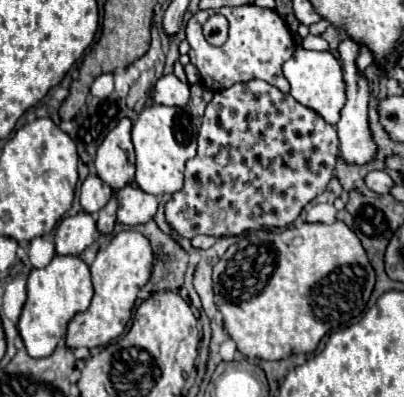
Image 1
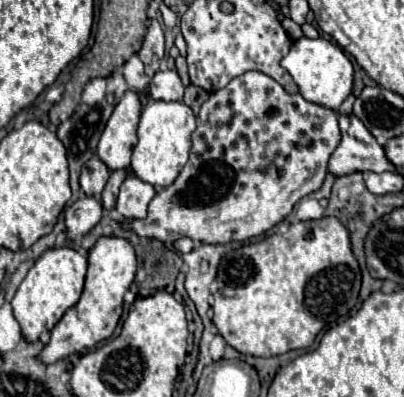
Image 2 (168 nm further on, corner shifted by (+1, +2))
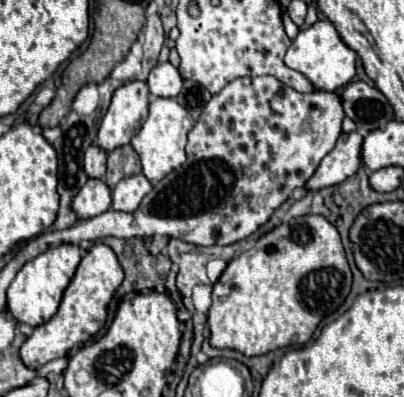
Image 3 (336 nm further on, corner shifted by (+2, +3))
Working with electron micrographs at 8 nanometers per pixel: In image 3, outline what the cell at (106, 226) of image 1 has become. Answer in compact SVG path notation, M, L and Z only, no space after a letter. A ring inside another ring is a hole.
M128 144L128 146L116 148L114 152L108 154L108 172L104 176L104 182L110 188L114 188L122 178L134 176L134 174L140 174L140 172L142 172L140 158L134 152L134 148Z

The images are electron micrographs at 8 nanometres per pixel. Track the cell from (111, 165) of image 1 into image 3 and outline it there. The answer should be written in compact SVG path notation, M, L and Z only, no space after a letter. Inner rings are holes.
M128 82L120 86L110 102L98 130L98 146L106 152L130 144L136 128L148 114L148 86L144 82Z

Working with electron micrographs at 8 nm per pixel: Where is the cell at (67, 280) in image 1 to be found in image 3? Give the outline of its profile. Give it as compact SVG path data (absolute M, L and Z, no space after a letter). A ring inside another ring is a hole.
M62 244L58 248L48 248L38 254L34 260L26 262L22 270L16 274L8 288L8 310L16 318L16 322L24 322L32 328L46 324L58 310L64 290L68 288L74 272L82 260L82 250L76 244Z

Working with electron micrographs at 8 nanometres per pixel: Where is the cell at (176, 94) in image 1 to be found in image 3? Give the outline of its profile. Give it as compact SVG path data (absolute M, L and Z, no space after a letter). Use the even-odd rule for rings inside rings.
M158 64L150 70L148 76L148 88L154 96L162 98L176 98L180 88L182 88L182 76L180 72L170 64Z

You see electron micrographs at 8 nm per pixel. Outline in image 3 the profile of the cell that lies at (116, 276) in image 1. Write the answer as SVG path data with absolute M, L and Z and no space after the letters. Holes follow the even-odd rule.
M94 244L82 258L70 286L66 288L58 312L46 324L34 328L32 336L28 336L28 340L22 344L22 348L20 348L22 362L28 368L38 370L40 366L48 364L50 360L66 356L72 348L76 348L82 342L96 336L106 324L108 304L110 304L114 292L120 288L122 280L124 280L124 268L122 268L118 256L114 254L114 250L106 244Z

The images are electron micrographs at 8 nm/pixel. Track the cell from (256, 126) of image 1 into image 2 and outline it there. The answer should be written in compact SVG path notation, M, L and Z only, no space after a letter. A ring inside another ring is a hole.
M247 71L203 103L189 161L169 187L157 191L147 217L121 225L163 243L189 237L221 245L259 237L285 219L301 197L323 185L327 161L339 141L333 109L287 93L265 73Z

